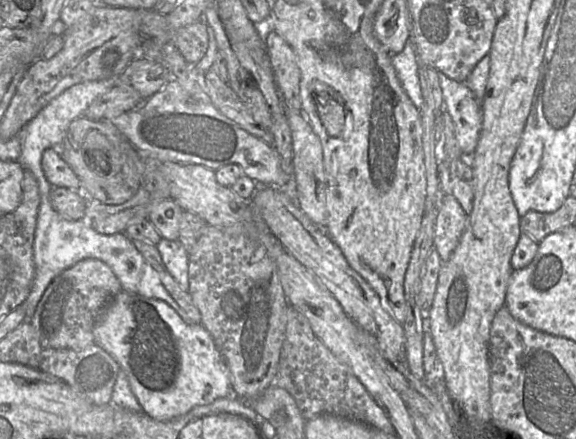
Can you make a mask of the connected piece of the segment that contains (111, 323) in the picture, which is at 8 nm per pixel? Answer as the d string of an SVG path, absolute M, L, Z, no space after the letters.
M121 290L102 311L100 318L94 328L94 342L106 350L117 361L120 369L126 373L131 390L137 398L142 411L156 420L173 420L185 415L198 406L208 405L218 399L231 396L230 372L211 334L202 325L185 321L165 301L145 297L134 292Z

